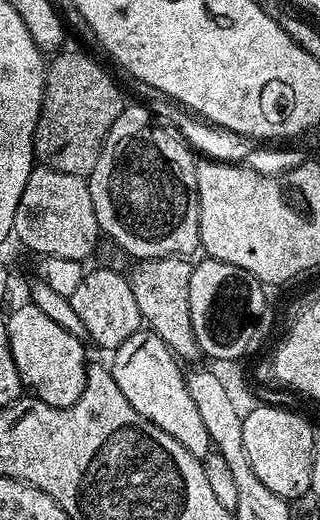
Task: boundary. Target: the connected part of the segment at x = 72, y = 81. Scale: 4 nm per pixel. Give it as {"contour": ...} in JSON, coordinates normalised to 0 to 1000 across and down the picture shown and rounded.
{"contour":[[[209,98],[163,106],[141,131],[134,202],[103,271],[109,304],[138,323],[269,342],[303,319],[316,281],[384,217],[391,190],[356,150],[291,110]]]}

